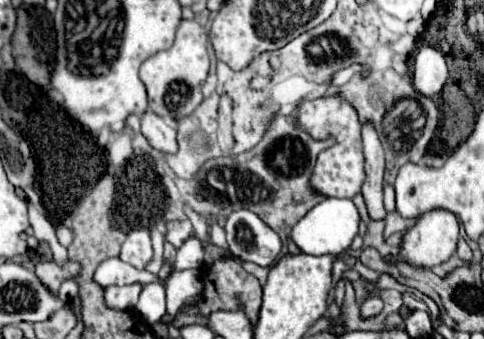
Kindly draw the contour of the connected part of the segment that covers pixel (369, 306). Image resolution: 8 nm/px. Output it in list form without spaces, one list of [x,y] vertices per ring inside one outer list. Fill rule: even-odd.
[[[377,296],[367,298],[367,300],[361,304],[361,308],[359,308],[361,318],[373,318],[373,316],[377,316],[381,310],[383,310],[383,300],[377,298]]]

